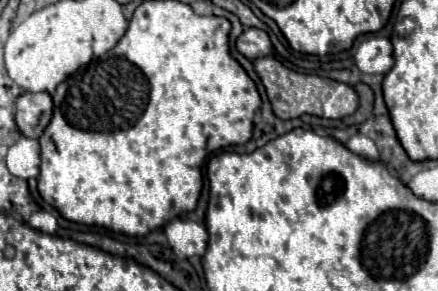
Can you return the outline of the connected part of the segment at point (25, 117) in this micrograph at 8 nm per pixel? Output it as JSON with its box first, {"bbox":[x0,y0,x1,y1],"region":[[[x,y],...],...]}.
{"bbox":[16,92,52,138],"region":[[[24,92],[16,100],[16,126],[28,138],[38,138],[52,118],[52,98],[48,92]]]}

